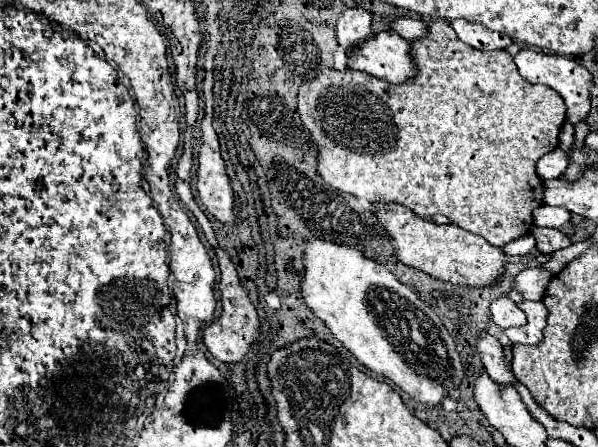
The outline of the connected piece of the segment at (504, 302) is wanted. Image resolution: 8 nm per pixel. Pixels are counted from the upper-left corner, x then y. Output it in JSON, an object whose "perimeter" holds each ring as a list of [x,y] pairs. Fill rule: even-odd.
{"perimeter":[[[509,296],[497,298],[491,304],[491,318],[497,326],[511,328],[511,326],[521,326],[527,324],[527,316],[523,316],[523,310],[519,308],[519,304],[515,300],[511,300]]]}

